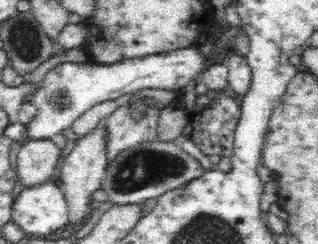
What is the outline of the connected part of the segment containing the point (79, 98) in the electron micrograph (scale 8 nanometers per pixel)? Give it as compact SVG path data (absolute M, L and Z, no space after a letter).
M190 47L150 54L143 58L126 58L111 64L93 64L91 61L58 64L36 85L31 99L36 106L36 115L25 125L25 139L51 139L64 129L72 127L74 121L94 105L116 99L126 93L134 93L140 89L180 91L192 81L194 75L202 71L206 60L198 48Z

